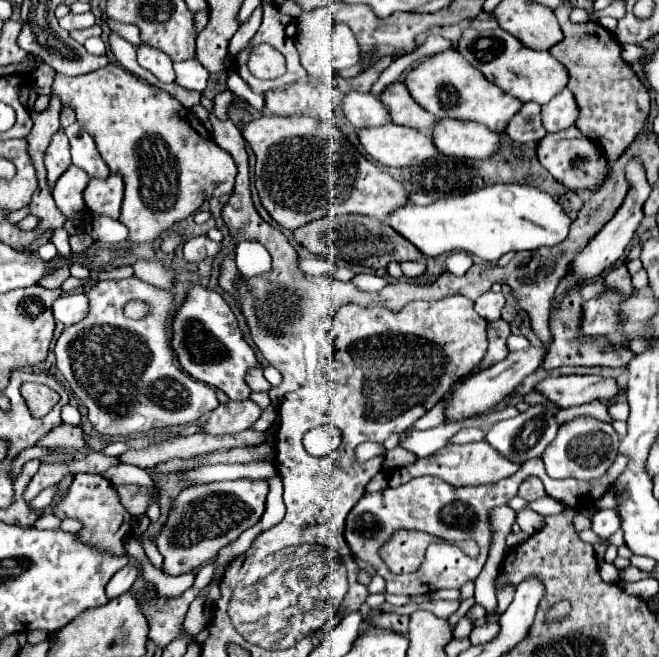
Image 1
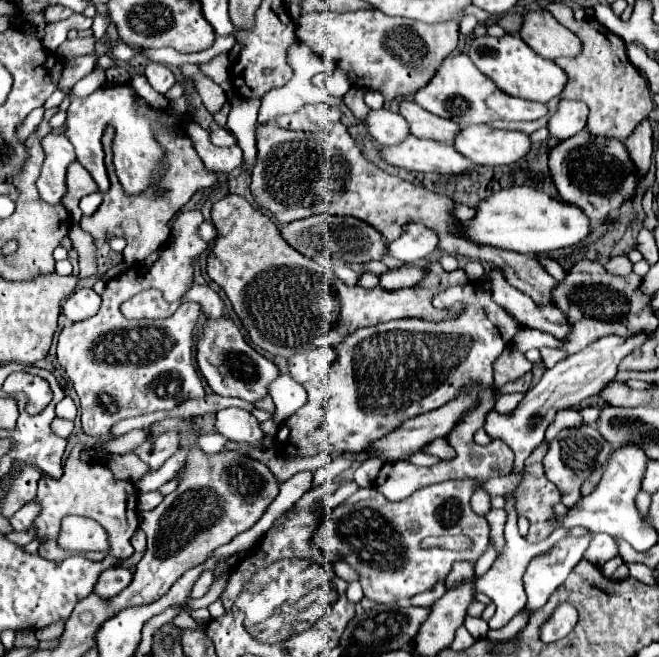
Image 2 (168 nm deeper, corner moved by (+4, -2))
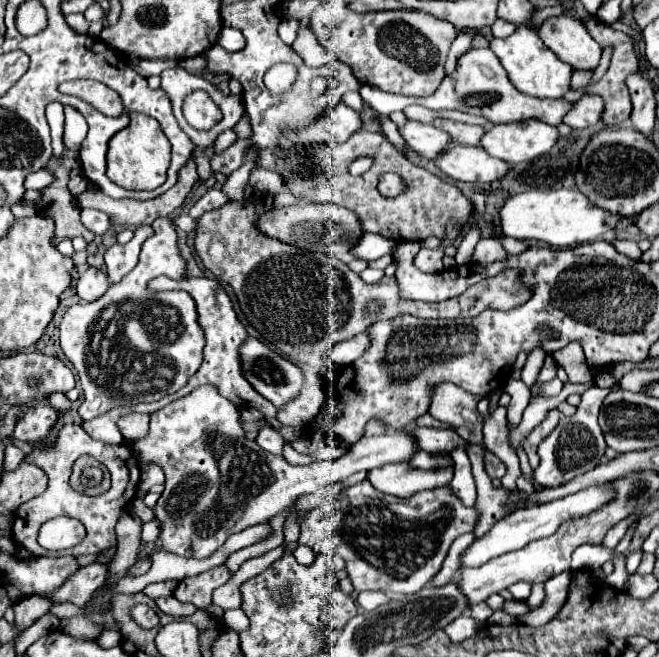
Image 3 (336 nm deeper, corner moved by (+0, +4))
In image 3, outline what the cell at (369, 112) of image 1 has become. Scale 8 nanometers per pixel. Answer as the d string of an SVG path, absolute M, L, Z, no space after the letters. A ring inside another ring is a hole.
M408 121L402 129L400 135L406 139L408 147L420 153L426 159L436 159L452 141L446 131L436 129L434 125L424 125L418 121Z

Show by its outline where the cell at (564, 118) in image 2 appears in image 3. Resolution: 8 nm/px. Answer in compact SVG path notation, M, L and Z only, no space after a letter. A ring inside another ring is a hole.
M584 95L580 101L574 103L574 109L564 117L564 123L572 129L586 129L596 125L602 119L604 101L598 95Z

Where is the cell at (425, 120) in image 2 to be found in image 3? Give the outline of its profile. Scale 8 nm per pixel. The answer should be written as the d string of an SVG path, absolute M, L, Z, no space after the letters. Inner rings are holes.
M436 119L434 125L438 129L444 129L446 133L450 133L450 143L446 149L450 149L452 143L458 145L480 145L482 133L486 133L486 127L478 127L478 125L464 125L464 123L456 123L450 119Z

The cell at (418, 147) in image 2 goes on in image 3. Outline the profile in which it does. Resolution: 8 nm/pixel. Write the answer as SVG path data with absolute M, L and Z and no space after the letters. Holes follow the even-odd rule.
M452 143L446 153L436 159L436 165L452 179L458 181L500 181L510 173L510 165L496 157L490 157L480 145L466 147Z

